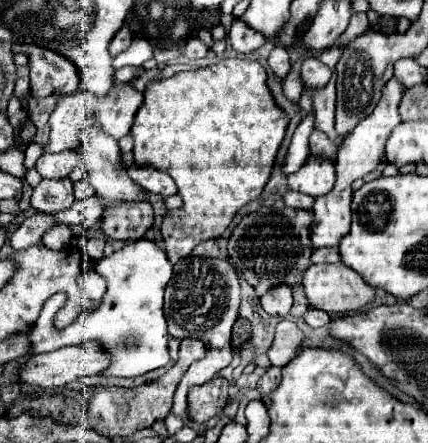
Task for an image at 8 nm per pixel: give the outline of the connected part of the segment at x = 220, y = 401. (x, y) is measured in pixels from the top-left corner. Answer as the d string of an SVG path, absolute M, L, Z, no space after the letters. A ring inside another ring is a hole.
M219 376L197 388L191 388L187 396L189 420L197 424L205 424L209 422L209 418L217 416L219 410L227 406L227 390L229 390L229 382Z

